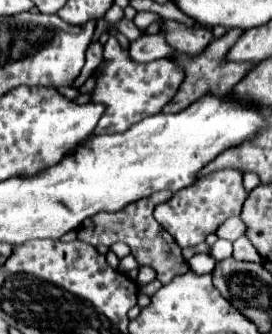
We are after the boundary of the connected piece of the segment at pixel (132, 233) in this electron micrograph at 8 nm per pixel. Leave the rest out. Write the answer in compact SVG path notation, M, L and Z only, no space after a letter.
M162 191L162 193L152 193L150 197L146 197L146 201L136 201L134 205L128 205L126 209L122 209L122 213L98 213L98 217L90 217L78 227L78 231L76 231L78 239L86 241L94 247L98 247L98 245L110 247L116 241L126 243L130 247L132 255L136 257L138 265L152 267L156 271L156 279L162 285L166 285L172 277L188 271L188 263L182 257L174 257L174 237L170 237L170 233L166 233L154 221L154 215L152 215L154 207L168 199L170 199L170 191Z

